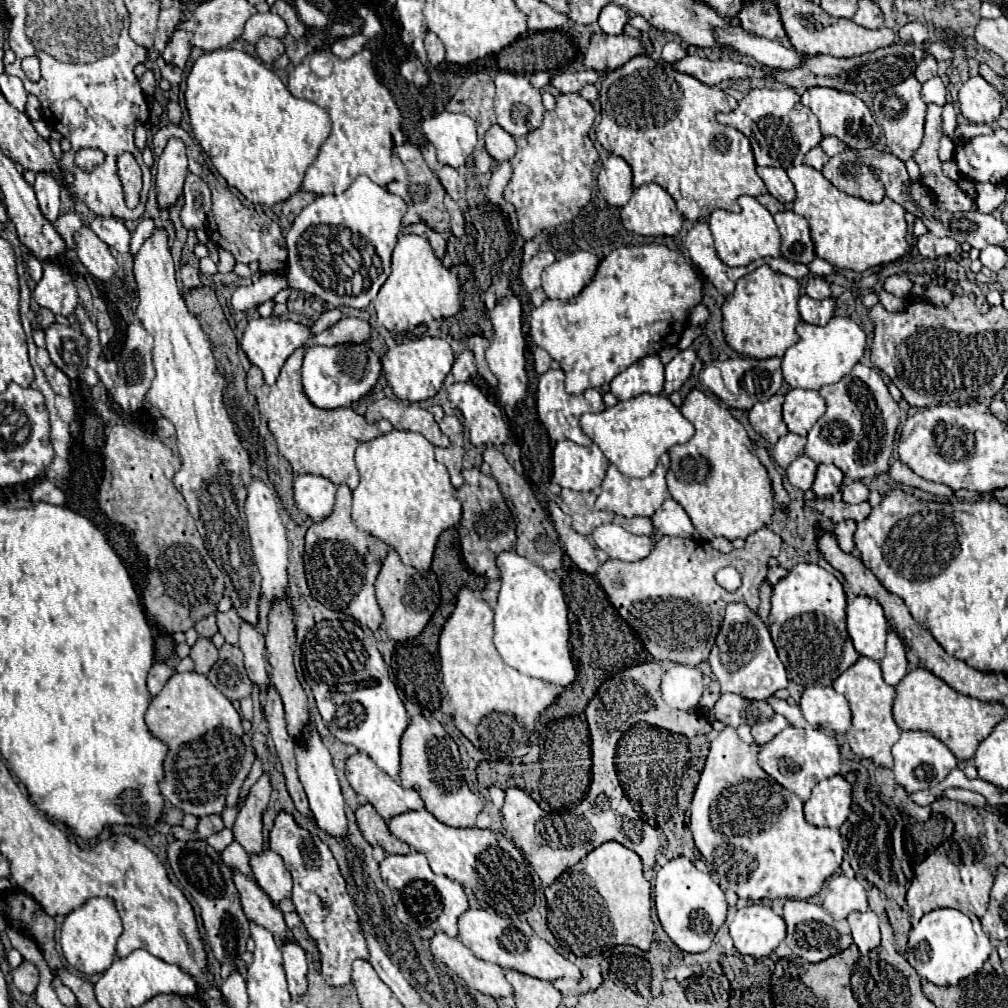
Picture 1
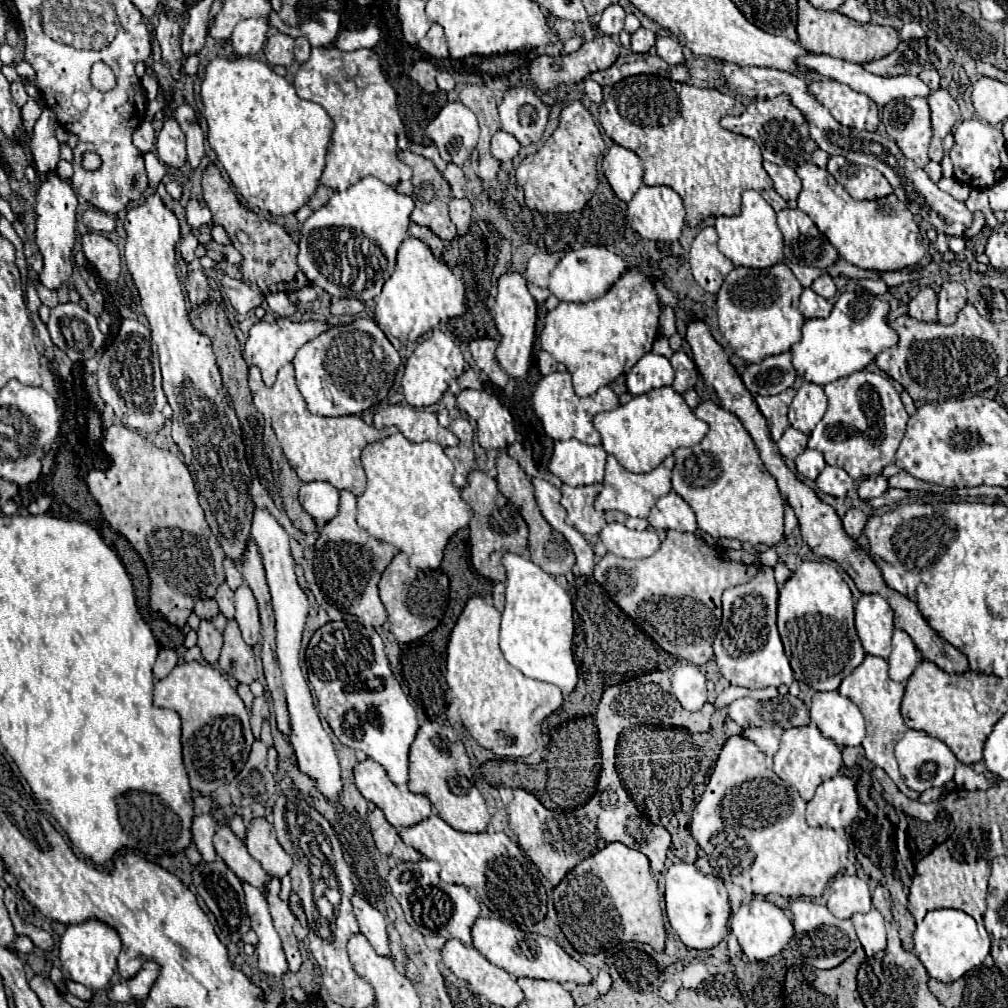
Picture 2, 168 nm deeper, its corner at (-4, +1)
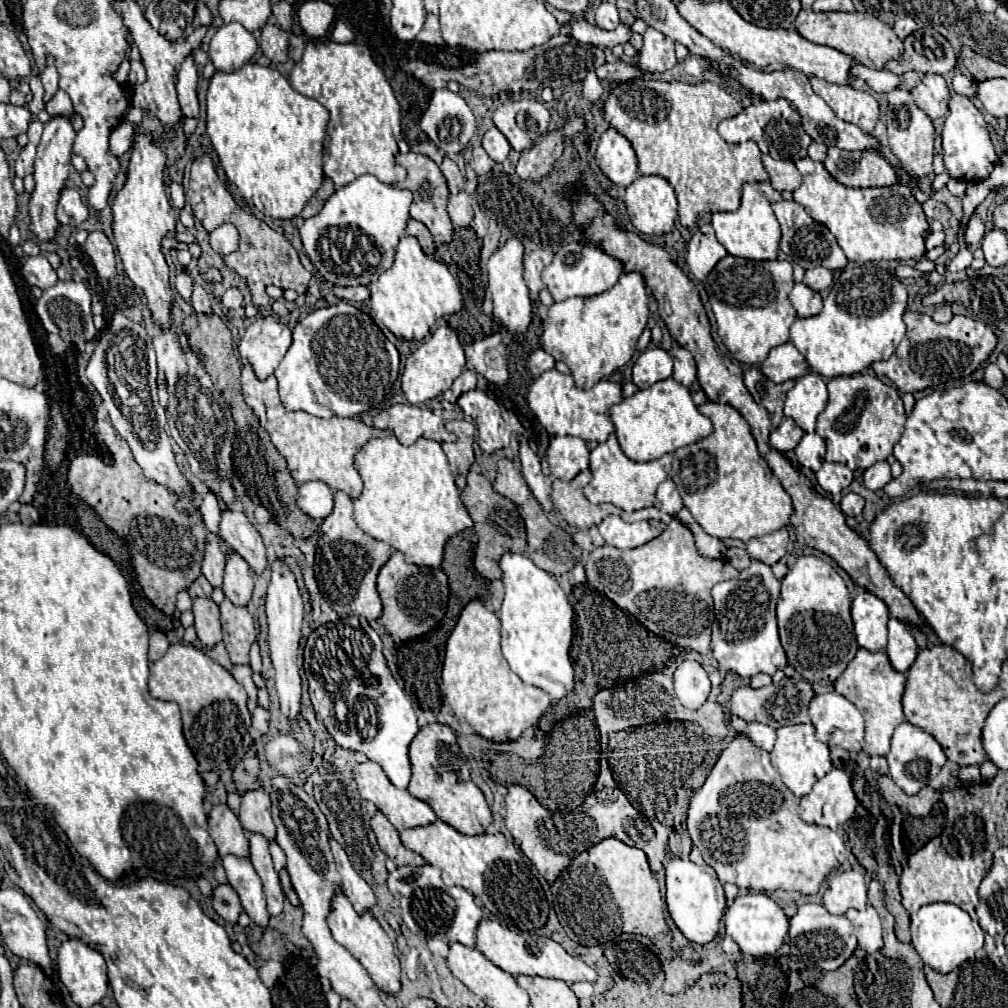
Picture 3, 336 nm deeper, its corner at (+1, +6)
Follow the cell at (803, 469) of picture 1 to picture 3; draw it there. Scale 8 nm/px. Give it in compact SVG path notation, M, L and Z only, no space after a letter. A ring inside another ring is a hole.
M804 434L804 438L800 440L800 444L796 446L796 458L804 468L810 470L818 470L824 462L824 454L826 454L826 446L824 440L818 434Z

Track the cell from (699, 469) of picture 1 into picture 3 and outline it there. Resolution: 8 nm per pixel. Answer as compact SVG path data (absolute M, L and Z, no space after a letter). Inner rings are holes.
M704 402L698 406L698 410L712 420L712 434L698 440L696 444L684 446L674 452L674 462L672 462L672 472L670 478L678 486L678 492L682 494L684 506L690 510L690 514L696 518L696 522L716 538L738 538L748 542L750 538L756 536L766 536L790 522L792 514L792 500L782 488L780 480L774 476L774 472L768 468L766 460L760 456L756 442L750 434L748 422L740 416L738 410L734 410L728 404L718 404L718 402Z

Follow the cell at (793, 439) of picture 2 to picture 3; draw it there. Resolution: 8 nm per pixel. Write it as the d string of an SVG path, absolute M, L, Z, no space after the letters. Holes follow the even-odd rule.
M784 418L778 428L770 432L770 446L778 452L790 452L802 440L804 432L794 424L792 418Z

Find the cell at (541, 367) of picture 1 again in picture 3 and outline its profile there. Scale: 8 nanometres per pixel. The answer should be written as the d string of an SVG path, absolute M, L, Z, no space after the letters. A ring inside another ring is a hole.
M542 348L532 352L530 354L530 360L528 360L528 366L530 366L530 372L534 378L538 378L542 372L546 370L552 370L554 368L554 358L550 354L546 354Z

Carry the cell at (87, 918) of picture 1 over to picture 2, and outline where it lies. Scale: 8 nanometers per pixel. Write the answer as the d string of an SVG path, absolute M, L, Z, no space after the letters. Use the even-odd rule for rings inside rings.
M85 921L79 925L69 925L65 935L61 937L61 965L69 973L69 977L95 993L109 987L109 981L117 969L117 957L121 951L121 941L115 929L101 921Z

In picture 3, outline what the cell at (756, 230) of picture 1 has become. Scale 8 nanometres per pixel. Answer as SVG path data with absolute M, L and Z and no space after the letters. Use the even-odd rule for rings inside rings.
M744 184L742 204L736 212L712 214L712 226L716 230L718 242L728 250L728 254L748 260L776 260L776 252L780 244L780 226L774 218L770 202L752 184Z

